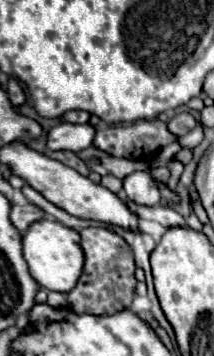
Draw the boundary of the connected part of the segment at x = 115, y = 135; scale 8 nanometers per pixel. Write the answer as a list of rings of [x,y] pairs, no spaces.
[[[139,120],[129,126],[107,126],[99,128],[93,146],[127,160],[149,160],[169,142],[177,138],[167,130],[161,120]]]

